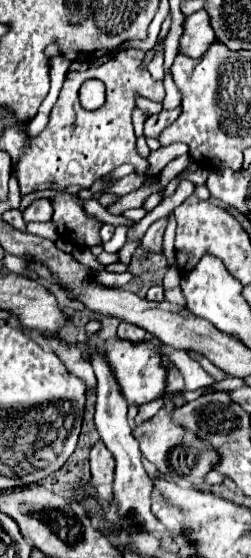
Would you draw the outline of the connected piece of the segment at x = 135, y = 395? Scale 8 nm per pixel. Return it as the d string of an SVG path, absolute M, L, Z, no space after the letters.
M154 338L150 342L142 342L142 344L130 344L130 342L114 342L114 344L96 344L102 350L106 350L106 358L110 362L110 366L114 368L116 380L120 382L120 388L128 400L128 404L136 402L136 404L146 404L150 400L156 400L160 394L164 394L166 388L166 370L160 366L162 362L162 354L160 354L160 342Z

